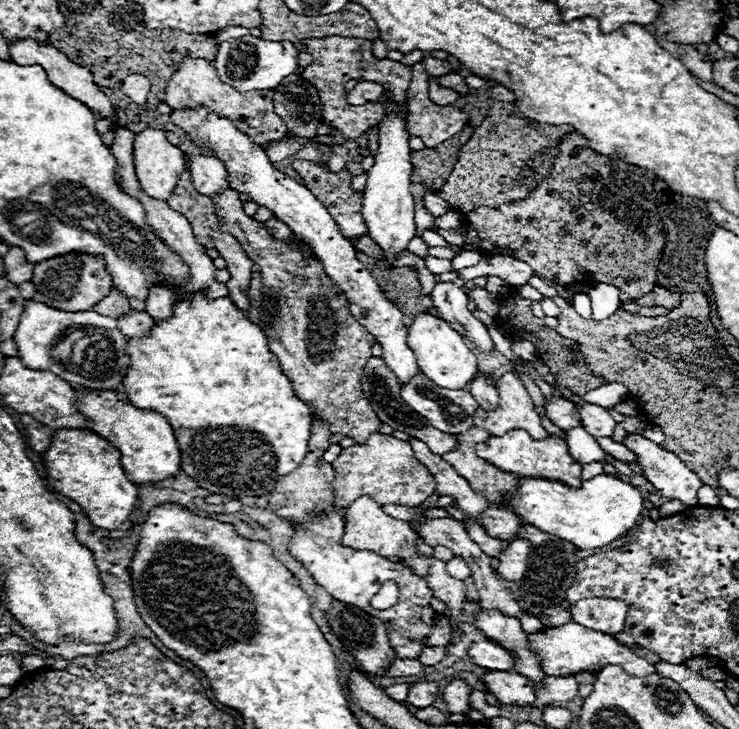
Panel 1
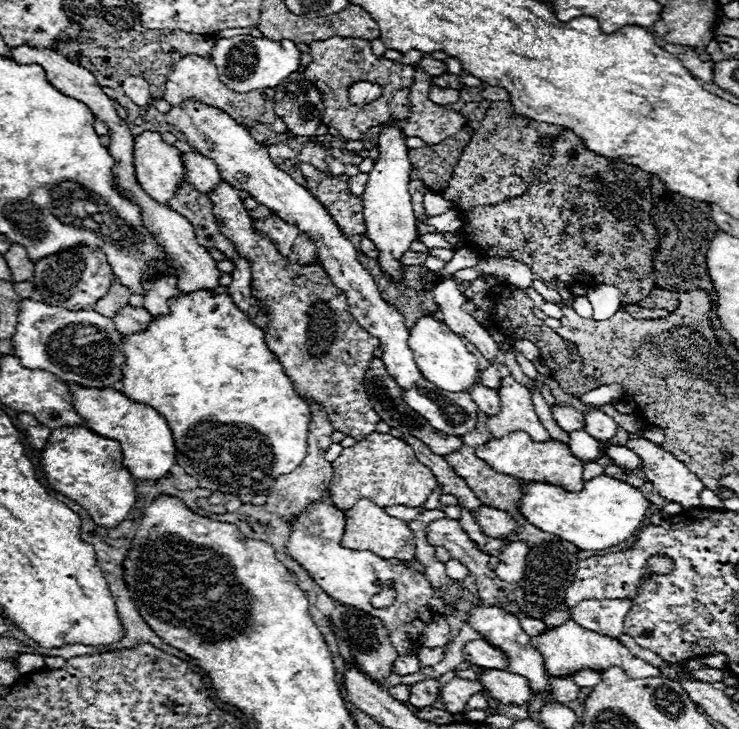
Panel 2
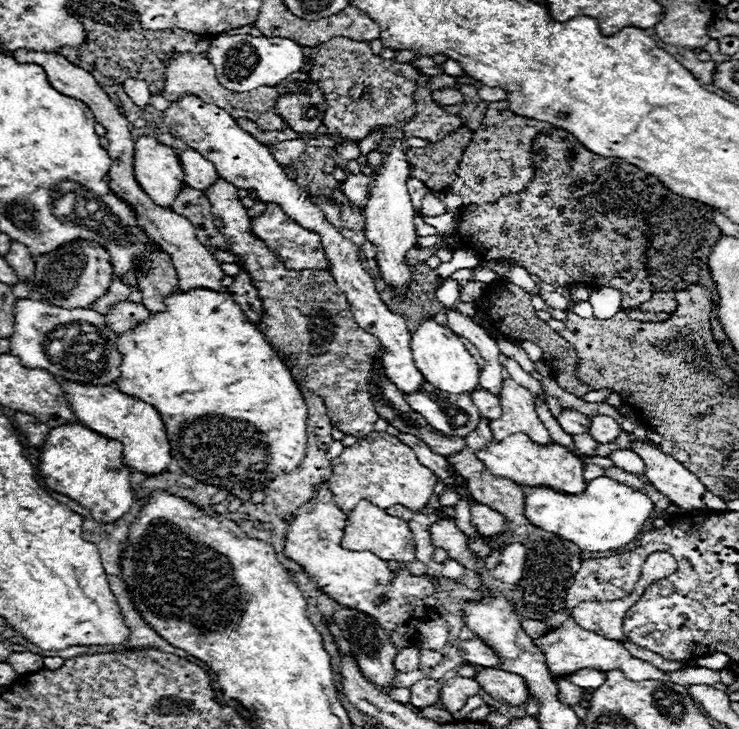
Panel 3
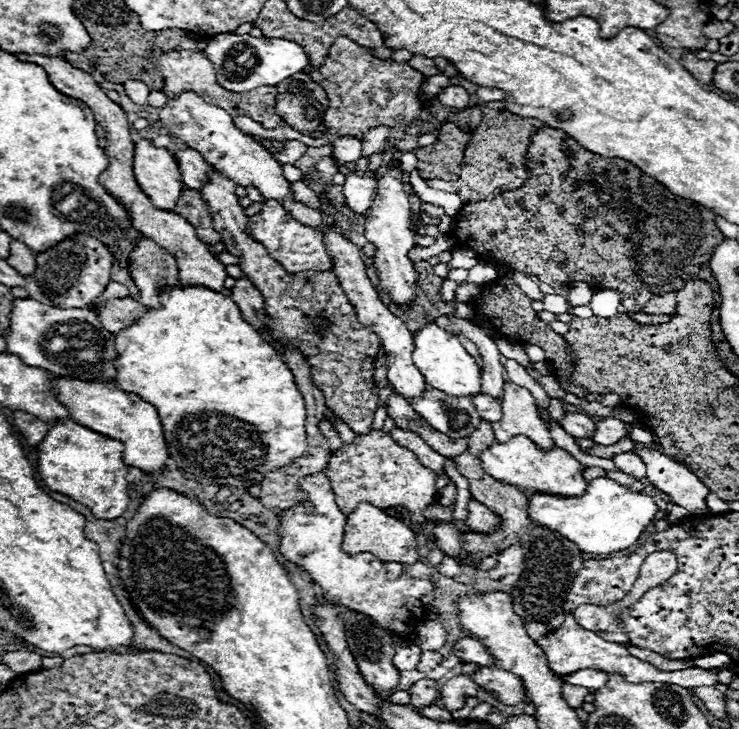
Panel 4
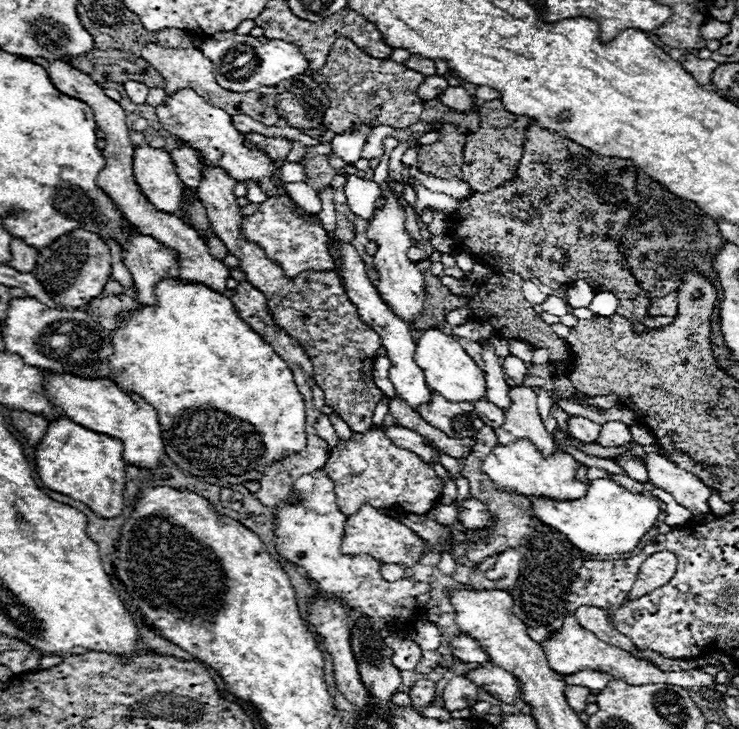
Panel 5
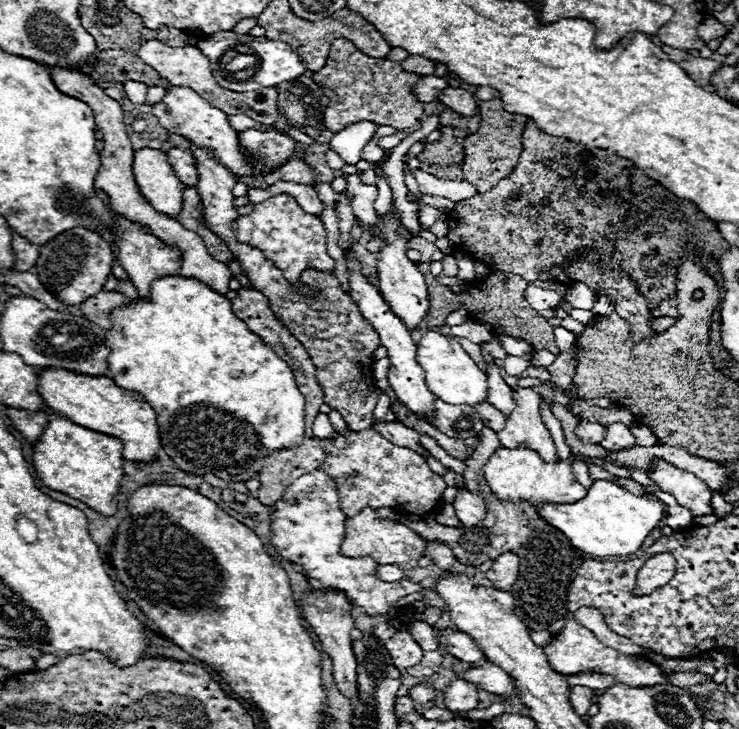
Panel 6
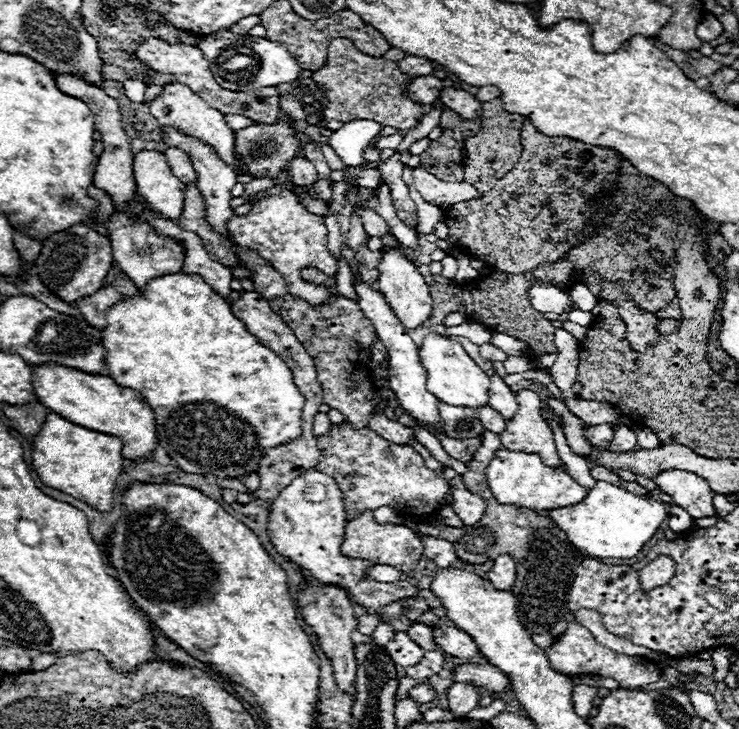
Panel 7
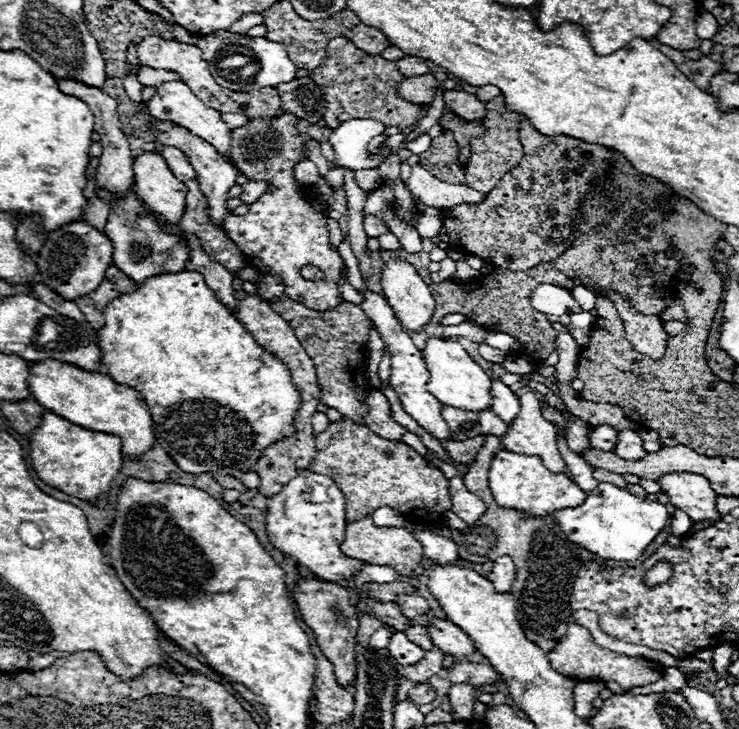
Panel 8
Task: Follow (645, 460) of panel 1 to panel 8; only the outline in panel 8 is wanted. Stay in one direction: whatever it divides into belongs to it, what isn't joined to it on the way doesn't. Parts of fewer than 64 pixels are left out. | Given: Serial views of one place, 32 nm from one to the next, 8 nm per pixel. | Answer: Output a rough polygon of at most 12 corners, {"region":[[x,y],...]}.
{"region":[[664,474],[670,502],[692,522],[720,520],[716,492],[704,476]]}

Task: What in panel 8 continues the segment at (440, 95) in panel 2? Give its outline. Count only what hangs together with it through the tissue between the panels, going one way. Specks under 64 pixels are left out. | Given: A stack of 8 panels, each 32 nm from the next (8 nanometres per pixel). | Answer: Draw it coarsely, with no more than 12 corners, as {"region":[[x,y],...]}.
{"region":[[444,90],[444,104],[464,120],[480,120],[484,102],[464,90]]}

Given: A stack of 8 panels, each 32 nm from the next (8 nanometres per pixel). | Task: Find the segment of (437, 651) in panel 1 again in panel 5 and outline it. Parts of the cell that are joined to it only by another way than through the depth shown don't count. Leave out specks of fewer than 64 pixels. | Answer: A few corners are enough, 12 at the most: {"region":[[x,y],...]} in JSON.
{"region":[[436,650],[422,652],[414,672],[428,674],[442,664]]}

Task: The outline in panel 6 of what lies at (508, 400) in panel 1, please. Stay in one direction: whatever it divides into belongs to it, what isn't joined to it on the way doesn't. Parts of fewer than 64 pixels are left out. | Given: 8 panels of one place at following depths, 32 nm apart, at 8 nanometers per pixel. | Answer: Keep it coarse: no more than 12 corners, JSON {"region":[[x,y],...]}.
{"region":[[512,390],[516,408],[498,432],[502,446],[526,442],[544,460],[556,446],[540,418],[540,396]]}

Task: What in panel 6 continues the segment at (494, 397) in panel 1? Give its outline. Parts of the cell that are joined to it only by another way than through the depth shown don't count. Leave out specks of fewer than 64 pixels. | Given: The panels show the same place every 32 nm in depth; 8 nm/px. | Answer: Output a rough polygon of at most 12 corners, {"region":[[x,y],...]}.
{"region":[[492,404],[476,406],[484,426],[498,432],[504,424],[504,414]]}

